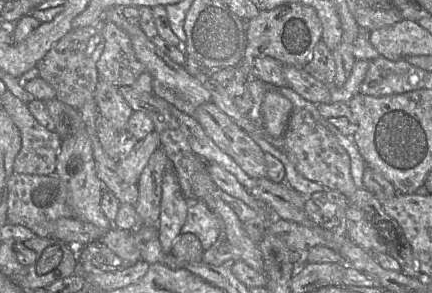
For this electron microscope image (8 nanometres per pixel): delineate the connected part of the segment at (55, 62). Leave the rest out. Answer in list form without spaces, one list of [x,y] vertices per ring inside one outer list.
[[[102,20],[92,26],[71,29],[36,65],[39,77],[56,91],[56,99],[75,109],[79,109],[90,100],[95,100],[98,82],[97,62],[105,45],[102,34],[104,22]]]

